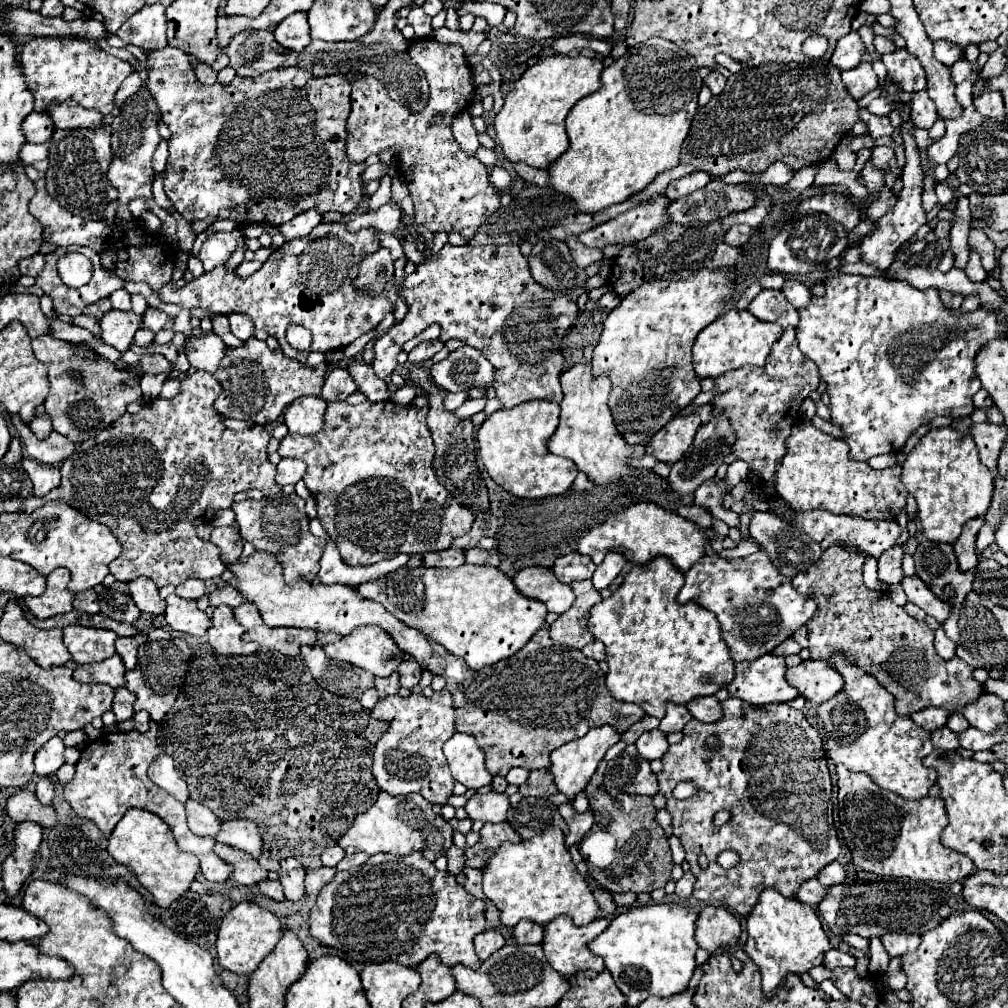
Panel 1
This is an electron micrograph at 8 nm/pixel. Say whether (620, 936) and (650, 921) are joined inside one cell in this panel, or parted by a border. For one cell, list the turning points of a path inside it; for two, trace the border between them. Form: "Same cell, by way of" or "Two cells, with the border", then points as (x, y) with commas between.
Same cell, by way of (635, 921)

